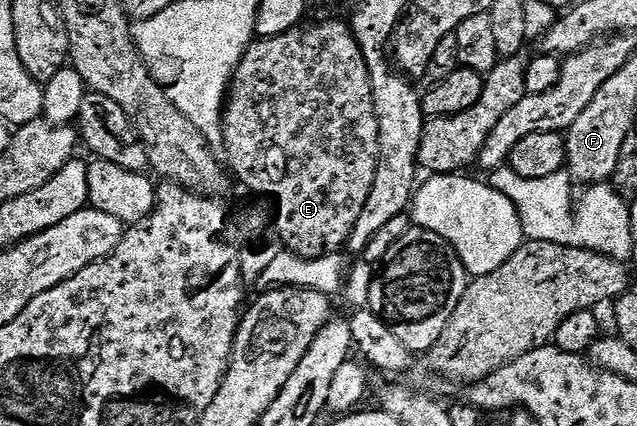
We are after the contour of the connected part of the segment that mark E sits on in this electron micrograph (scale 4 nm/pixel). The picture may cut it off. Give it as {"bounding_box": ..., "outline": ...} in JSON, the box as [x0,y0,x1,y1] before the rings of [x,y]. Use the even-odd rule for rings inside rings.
{"bounding_box":[221,17,379,258],"outline":[[[327,17],[324,21],[310,21],[279,35],[252,40],[247,50],[243,52],[235,74],[231,77],[229,92],[225,98],[222,120],[223,144],[221,146],[222,152],[227,152],[225,165],[233,174],[234,180],[238,184],[240,181],[249,192],[256,193],[259,197],[268,197],[275,204],[275,213],[273,212],[275,232],[290,252],[304,258],[339,253],[346,246],[353,227],[357,223],[357,215],[361,215],[361,207],[365,207],[365,199],[369,199],[369,191],[373,187],[373,175],[377,175],[377,163],[379,162],[379,120],[377,111],[373,107],[373,91],[365,55],[359,49],[355,32],[351,30],[346,20],[338,21],[335,17]]]}

